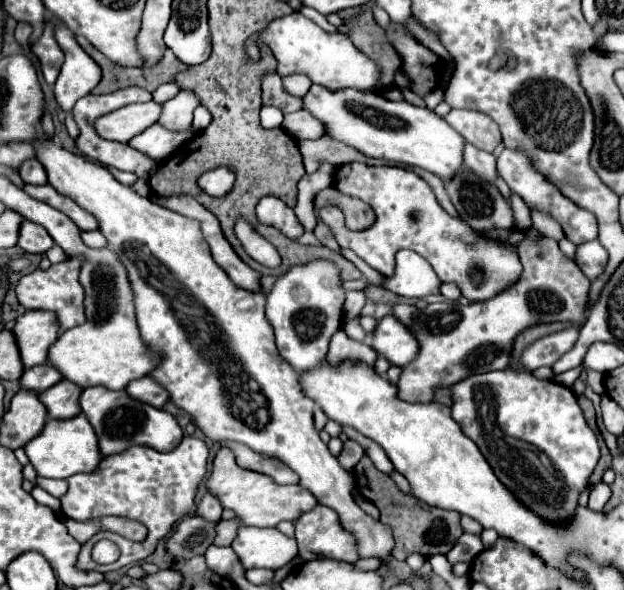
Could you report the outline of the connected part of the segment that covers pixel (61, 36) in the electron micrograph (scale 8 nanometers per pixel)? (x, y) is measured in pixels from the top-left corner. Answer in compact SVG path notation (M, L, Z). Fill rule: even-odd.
M53 19L55 41L65 53L65 63L55 81L55 99L63 111L71 111L73 105L101 81L99 65L79 47L71 29L59 19Z

